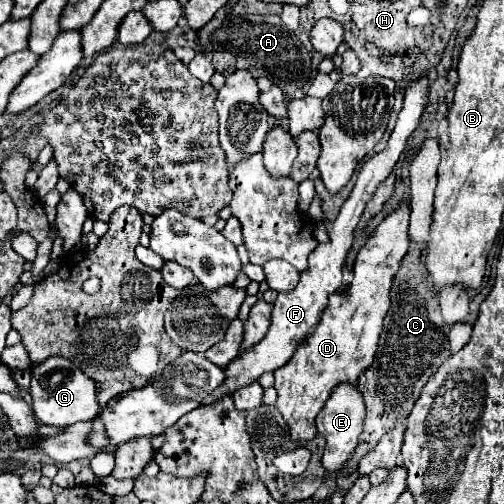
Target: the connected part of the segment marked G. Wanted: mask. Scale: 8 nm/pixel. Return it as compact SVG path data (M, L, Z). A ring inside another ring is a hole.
M52 356L30 370L30 396L32 396L32 412L42 424L50 426L70 426L82 420L94 420L100 412L100 404L96 400L96 386L94 382L68 358Z

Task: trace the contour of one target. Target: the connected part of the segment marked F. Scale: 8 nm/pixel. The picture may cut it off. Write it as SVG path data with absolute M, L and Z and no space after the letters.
M420 78L416 80L414 84L410 84L410 88L406 90L406 96L404 96L404 106L398 114L398 120L396 120L396 128L394 132L390 134L390 140L388 140L388 146L374 154L360 170L358 174L358 180L356 180L356 186L350 194L350 198L346 200L346 204L342 206L338 218L332 222L332 228L330 228L330 242L328 244L318 244L318 248L314 248L314 252L308 256L308 268L300 274L300 282L294 290L290 292L280 292L276 302L274 302L274 310L272 310L272 326L268 330L268 334L264 336L264 340L254 346L252 350L248 350L246 354L242 354L240 358L232 360L226 368L226 380L220 388L216 388L212 394L208 394L204 398L202 404L214 404L216 400L220 400L222 396L226 394L232 394L236 392L240 386L246 386L254 380L258 380L264 372L270 372L270 370L276 370L280 366L284 366L292 354L296 352L300 340L304 340L312 330L314 326L318 324L320 316L322 316L322 310L326 308L328 304L328 296L332 292L336 292L342 284L342 266L344 266L344 260L346 260L346 254L354 242L354 228L364 212L364 206L368 204L368 200L374 196L378 184L394 170L394 164L398 162L404 146L406 146L406 140L408 136L416 130L418 122L420 122L420 116L422 116L422 110L426 106L426 100L428 100L428 92L430 92L430 78Z

